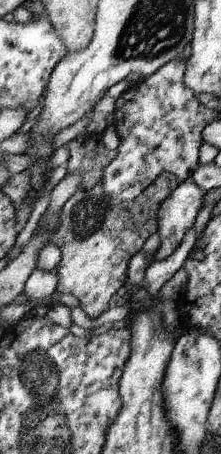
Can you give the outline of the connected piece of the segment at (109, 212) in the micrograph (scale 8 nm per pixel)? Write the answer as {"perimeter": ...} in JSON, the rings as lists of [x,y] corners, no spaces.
{"perimeter":[[[83,134],[67,143],[69,159],[66,168],[69,173],[78,172],[81,177],[78,189],[61,207],[56,229],[50,234],[49,242],[61,249],[61,258],[55,274],[58,283],[55,294],[73,294],[90,319],[101,316],[112,305],[113,298],[121,286],[126,286],[126,272],[131,258],[139,253],[149,236],[158,232],[159,205],[177,188],[178,178],[171,173],[161,173],[143,192],[130,201],[113,202],[104,195],[102,176],[105,167],[116,157],[117,150],[110,150],[103,145],[99,134]]]}

